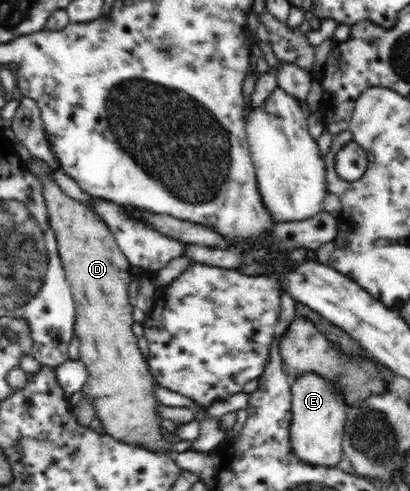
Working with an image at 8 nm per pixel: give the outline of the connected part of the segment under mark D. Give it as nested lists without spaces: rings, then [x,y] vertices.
[[[30,157],[27,160],[28,170],[42,183],[43,197],[46,203],[48,222],[55,232],[59,256],[65,270],[65,277],[70,283],[71,293],[75,302],[76,320],[74,332],[80,341],[79,359],[88,369],[88,381],[82,386],[84,399],[94,403],[96,418],[102,422],[100,429],[104,433],[126,443],[134,443],[154,453],[173,454],[171,444],[166,441],[160,430],[160,418],[155,411],[160,403],[153,395],[155,385],[149,371],[146,358],[138,349],[137,337],[132,333],[133,314],[135,312],[129,299],[128,283],[132,280],[130,262],[121,251],[109,226],[96,217],[92,208],[66,195],[62,187],[54,181],[55,170],[42,159]]]

